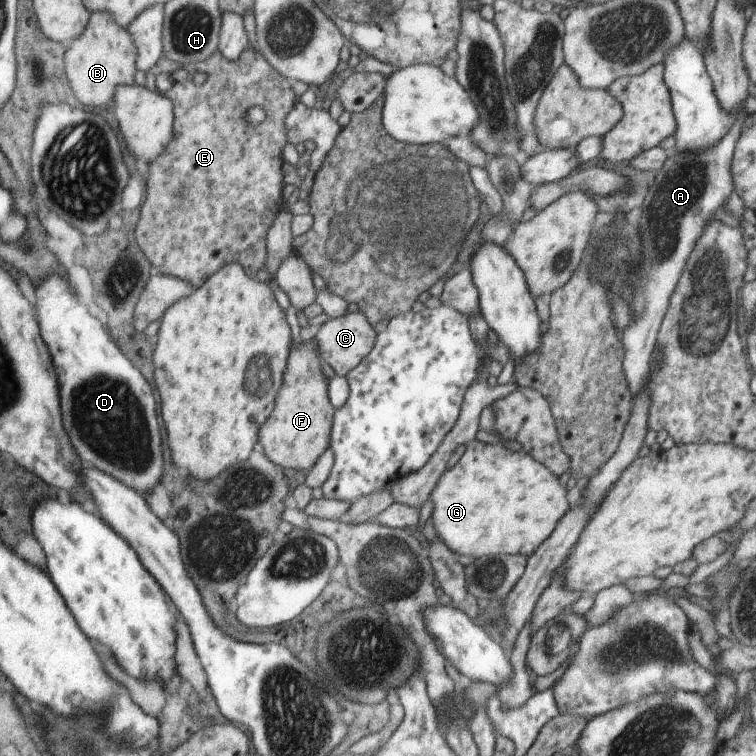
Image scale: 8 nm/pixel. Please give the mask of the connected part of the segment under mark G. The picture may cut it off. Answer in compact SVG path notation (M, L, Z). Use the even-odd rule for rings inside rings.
M477 439L458 452L429 498L438 538L452 552L475 559L497 554L529 557L568 514L566 488L549 467L524 450L512 452L503 442L485 444Z

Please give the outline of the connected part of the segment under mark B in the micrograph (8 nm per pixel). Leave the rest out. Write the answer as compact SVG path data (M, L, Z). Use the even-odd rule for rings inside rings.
M92 12L90 26L84 34L70 42L66 52L66 70L74 92L80 92L80 100L86 100L92 108L107 109L114 106L120 86L136 84L138 74L138 45L128 27L122 26L112 12Z

